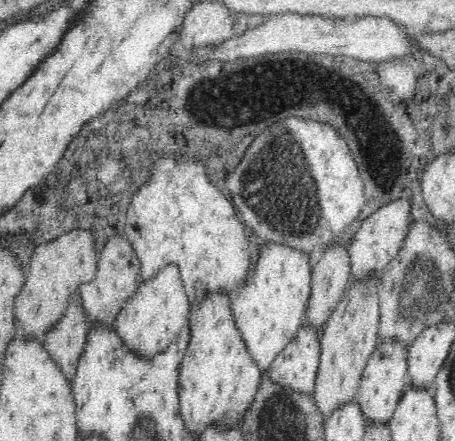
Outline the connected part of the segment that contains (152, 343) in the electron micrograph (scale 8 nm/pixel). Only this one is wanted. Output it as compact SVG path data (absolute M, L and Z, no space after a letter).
M166 264L150 280L138 280L134 294L122 304L122 310L116 316L114 329L130 352L152 358L177 340L178 332L190 318L191 306L179 268L175 264Z

